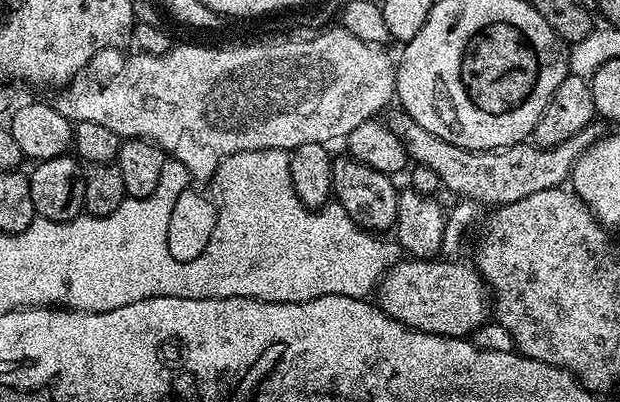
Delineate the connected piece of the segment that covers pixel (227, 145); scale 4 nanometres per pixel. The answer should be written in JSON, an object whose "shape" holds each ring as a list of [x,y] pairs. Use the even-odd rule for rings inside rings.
{"shape":[[[341,25],[331,26],[329,29],[319,30],[311,39],[286,39],[283,43],[250,43],[247,47],[178,47],[171,46],[167,55],[144,55],[134,53],[134,56],[111,77],[107,83],[97,83],[94,79],[82,79],[75,77],[69,84],[57,92],[58,95],[52,99],[52,106],[64,117],[68,117],[74,123],[84,121],[96,121],[96,125],[104,125],[104,129],[112,129],[122,139],[146,139],[154,143],[160,150],[165,151],[171,159],[179,159],[187,172],[198,183],[209,184],[211,182],[217,157],[235,155],[245,151],[285,151],[308,145],[309,143],[333,144],[333,139],[345,140],[356,125],[375,118],[382,110],[389,99],[395,98],[394,73],[396,70],[395,60],[390,60],[390,55],[386,52],[385,46],[368,41],[360,41],[360,37],[352,37]]]}

